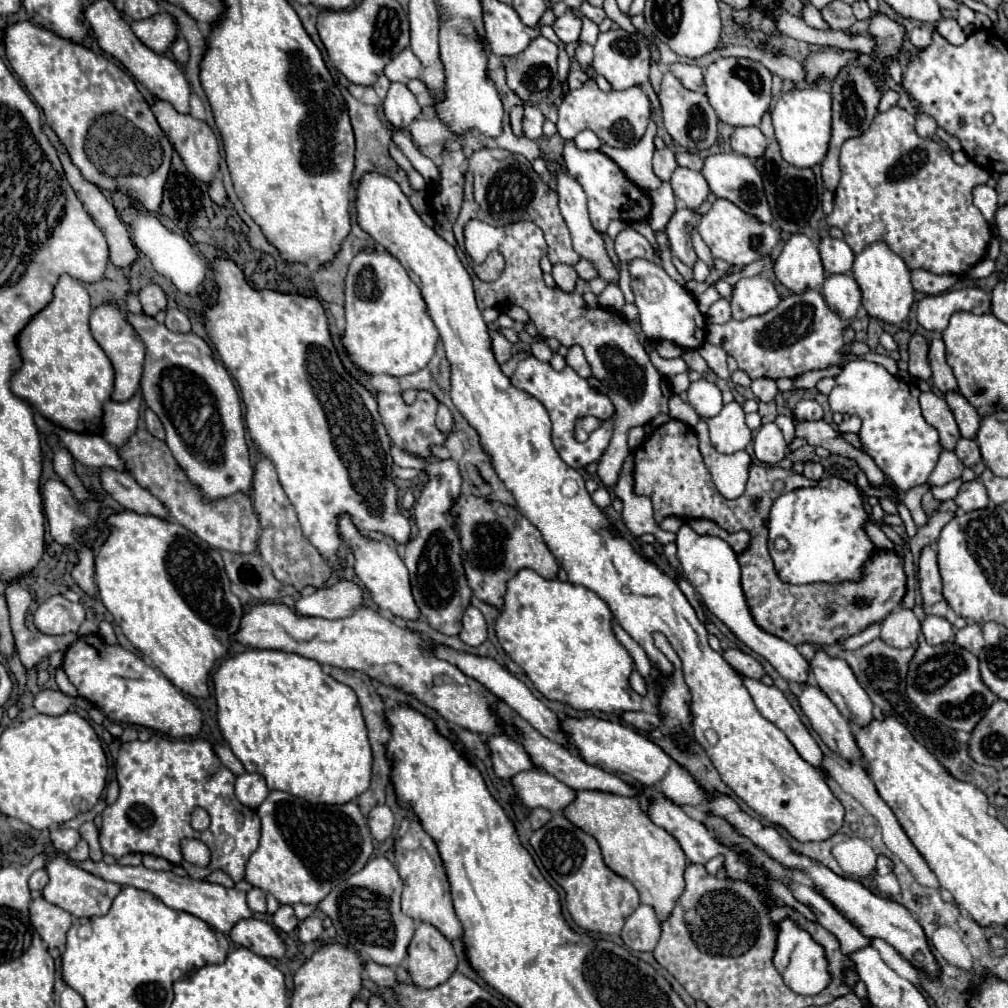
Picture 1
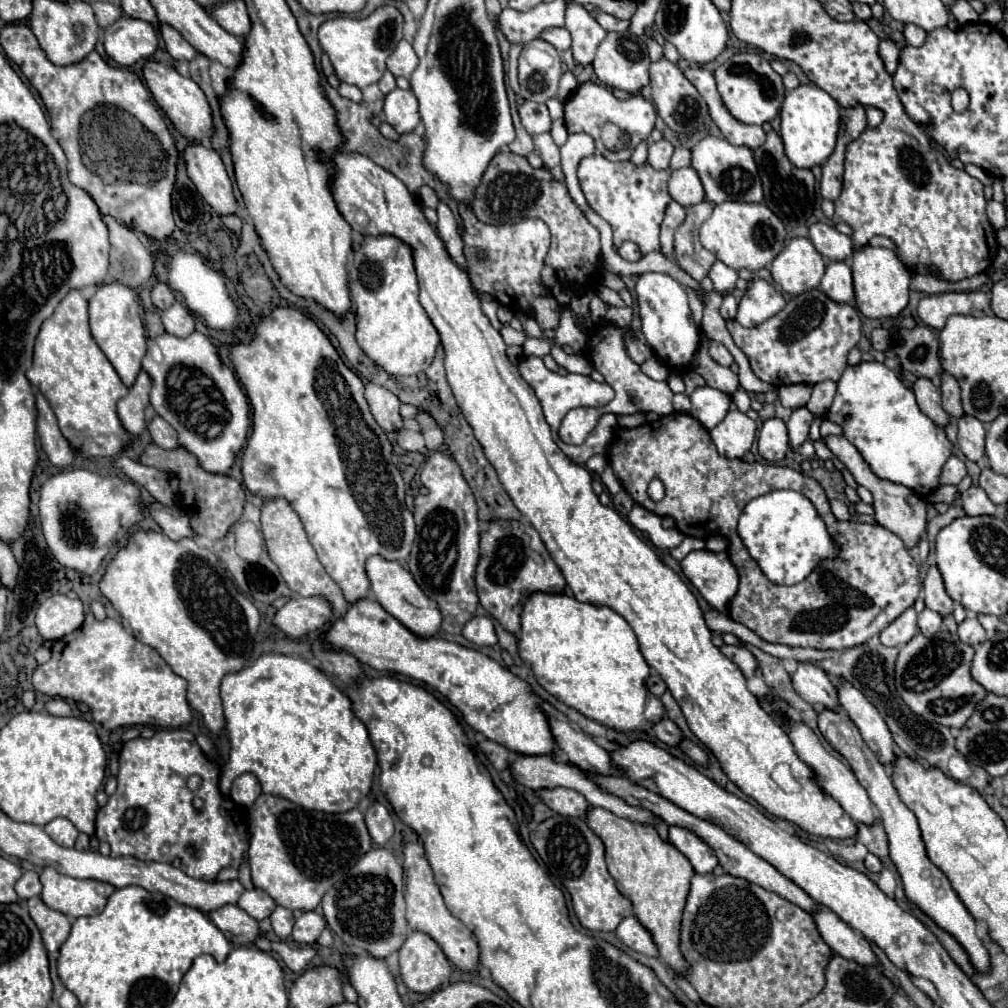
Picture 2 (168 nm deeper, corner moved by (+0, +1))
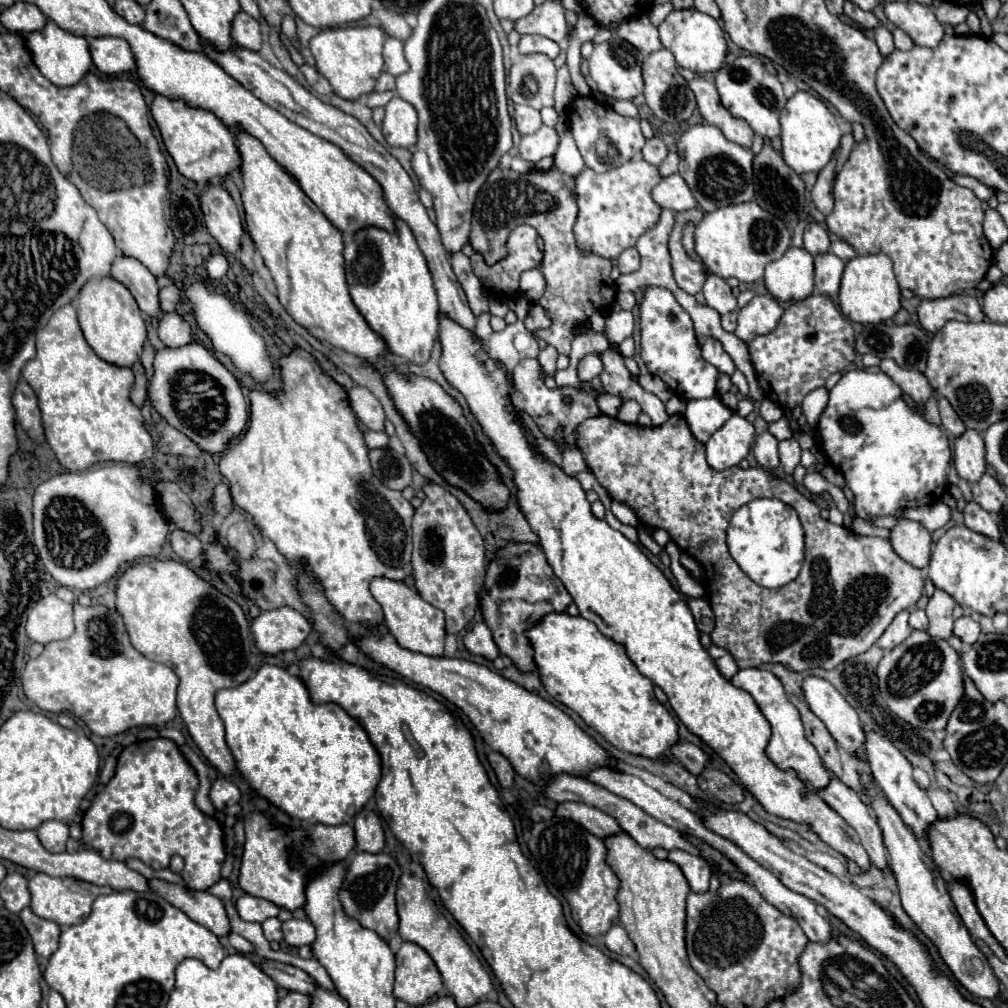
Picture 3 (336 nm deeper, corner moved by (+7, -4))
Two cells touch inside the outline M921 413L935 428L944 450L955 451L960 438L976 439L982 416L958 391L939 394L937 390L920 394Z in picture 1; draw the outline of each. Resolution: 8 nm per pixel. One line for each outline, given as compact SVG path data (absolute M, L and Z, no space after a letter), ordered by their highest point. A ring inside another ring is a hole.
M934 389L920 394L919 403L923 418L938 433L941 447L944 450L955 451L955 446L961 438L961 431L945 402L944 395Z
M952 391L943 395L957 422L957 426L959 426L961 437L976 439L982 416L969 404L969 401L961 392Z

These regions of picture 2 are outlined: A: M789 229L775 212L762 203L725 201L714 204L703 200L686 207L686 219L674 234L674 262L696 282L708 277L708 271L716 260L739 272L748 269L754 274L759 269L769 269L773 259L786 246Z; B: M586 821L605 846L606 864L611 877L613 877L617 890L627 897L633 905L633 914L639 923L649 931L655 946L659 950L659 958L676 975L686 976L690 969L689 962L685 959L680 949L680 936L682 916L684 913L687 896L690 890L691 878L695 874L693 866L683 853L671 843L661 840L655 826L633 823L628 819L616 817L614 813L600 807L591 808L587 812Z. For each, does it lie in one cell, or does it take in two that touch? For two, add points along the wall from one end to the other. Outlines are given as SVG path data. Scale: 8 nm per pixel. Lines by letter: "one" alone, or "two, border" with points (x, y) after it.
A: two, border (715, 204), (710, 214), (700, 225), (698, 240), (716, 259)
B: one

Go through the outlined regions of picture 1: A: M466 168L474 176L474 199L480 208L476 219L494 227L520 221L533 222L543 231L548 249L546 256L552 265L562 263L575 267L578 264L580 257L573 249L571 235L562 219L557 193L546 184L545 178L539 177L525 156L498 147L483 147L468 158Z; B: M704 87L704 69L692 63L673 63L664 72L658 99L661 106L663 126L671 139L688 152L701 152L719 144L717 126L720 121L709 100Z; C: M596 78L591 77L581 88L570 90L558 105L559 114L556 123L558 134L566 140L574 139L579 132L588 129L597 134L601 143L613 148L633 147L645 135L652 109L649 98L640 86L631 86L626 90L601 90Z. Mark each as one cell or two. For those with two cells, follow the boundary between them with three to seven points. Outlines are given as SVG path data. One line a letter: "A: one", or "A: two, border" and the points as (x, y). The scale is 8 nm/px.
A: one
B: two, border (666, 70), (669, 70), (685, 87), (702, 90)
C: one

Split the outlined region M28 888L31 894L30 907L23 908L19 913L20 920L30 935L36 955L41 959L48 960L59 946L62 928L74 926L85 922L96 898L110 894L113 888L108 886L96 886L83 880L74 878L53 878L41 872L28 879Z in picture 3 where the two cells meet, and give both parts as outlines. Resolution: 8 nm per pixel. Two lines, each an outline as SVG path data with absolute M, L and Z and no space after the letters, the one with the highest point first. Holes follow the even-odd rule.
M41 872L28 879L28 888L31 894L30 909L34 914L46 920L52 920L60 927L74 926L85 922L90 913L96 898L101 895L110 894L113 888L108 886L96 886L83 880L74 878L53 878Z
M29 907L19 913L20 920L30 935L36 955L48 960L59 946L62 927L52 920L40 918Z

